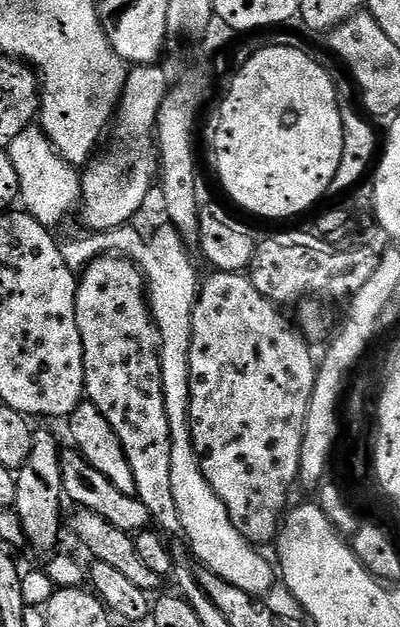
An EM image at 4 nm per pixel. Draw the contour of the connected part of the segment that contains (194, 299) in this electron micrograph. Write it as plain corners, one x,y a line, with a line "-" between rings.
127,224
118,230
104,230
101,232
83,233
83,238
74,238
71,242
61,243
64,264
75,272
81,272
90,265
91,262
113,252
119,256
125,256
131,262
137,264
145,274
148,283
148,301
150,303
150,314
154,318
154,323
158,325
160,340
162,341
162,351
160,360
162,361
162,383
164,384
164,404
166,405
166,415
170,425
170,439
172,440
172,497
176,499
176,512
180,512
180,524
184,538
190,541
190,550
202,561
201,565
207,570
211,570
220,580
232,584
236,588
244,588
244,592
255,596
266,596
270,589
276,586
276,570
262,554
257,554
252,543
244,537
232,524
232,516
228,516
228,508
224,508
224,500
216,496
212,484
204,480
202,463
200,456
194,451
194,445
190,439
190,365
188,356
192,348
192,312
194,305
198,303
200,293
200,277
198,270
194,267
194,258
190,255
187,239
178,233
176,227
166,224
164,228
151,240
146,243
144,239
138,238
134,246
130,246
130,237
134,234
134,226

